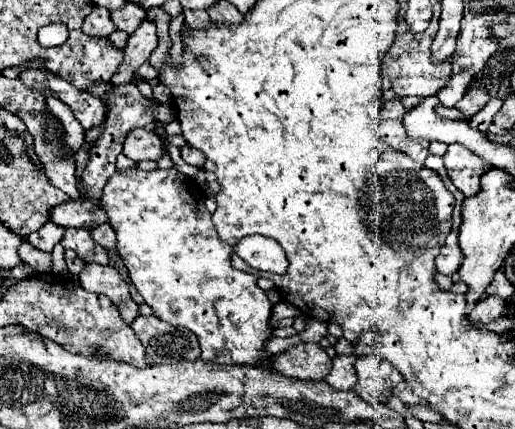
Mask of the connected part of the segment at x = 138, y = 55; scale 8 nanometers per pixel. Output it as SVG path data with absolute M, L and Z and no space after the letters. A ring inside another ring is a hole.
M142 21L142 25L130 35L128 45L126 45L126 57L120 65L120 71L112 77L112 83L120 85L120 83L128 83L134 81L134 75L138 71L138 67L148 61L150 53L156 49L158 45L158 37L156 37L156 25L152 21Z

